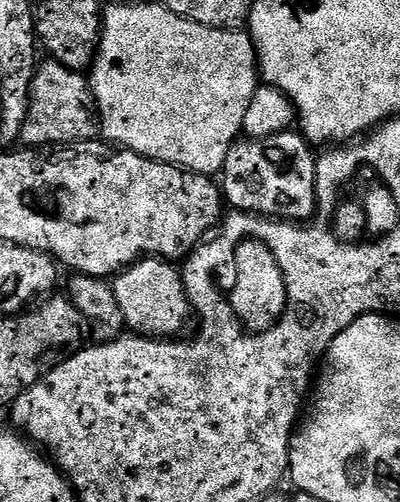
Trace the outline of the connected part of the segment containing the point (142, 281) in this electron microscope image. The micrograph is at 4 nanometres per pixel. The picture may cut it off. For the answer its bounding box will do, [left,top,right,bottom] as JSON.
[111,256,190,340]

